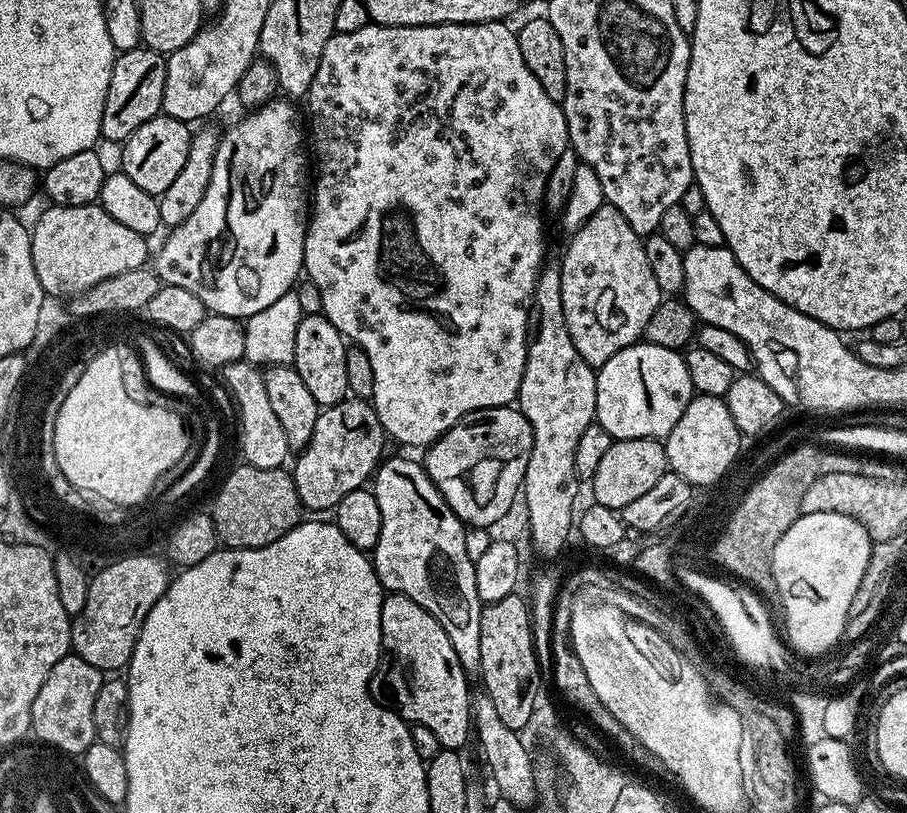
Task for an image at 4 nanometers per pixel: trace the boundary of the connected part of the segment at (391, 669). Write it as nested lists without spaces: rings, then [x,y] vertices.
[[[393,592],[385,595],[382,602],[382,626],[380,627],[380,643],[382,645],[383,655],[386,657],[386,668],[388,664],[388,684],[392,687],[392,696],[396,699],[395,707],[398,709],[405,721],[412,724],[421,724],[427,726],[434,733],[434,738],[438,738],[441,749],[444,750],[460,750],[463,744],[468,740],[468,734],[473,731],[474,723],[472,721],[472,709],[470,707],[470,695],[468,696],[468,680],[464,668],[458,662],[458,654],[454,654],[454,646],[450,646],[450,638],[446,638],[446,630],[442,630],[440,623],[432,617],[426,610],[422,610],[422,606],[418,606],[418,602],[414,602],[410,598],[406,598],[400,592]]]

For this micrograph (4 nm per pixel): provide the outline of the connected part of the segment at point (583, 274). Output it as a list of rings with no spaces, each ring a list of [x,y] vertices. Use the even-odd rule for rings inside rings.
[[[600,208],[571,236],[564,260],[559,261],[562,310],[578,354],[588,364],[599,366],[643,337],[662,293],[646,262],[642,237],[630,230],[630,222],[618,210]]]

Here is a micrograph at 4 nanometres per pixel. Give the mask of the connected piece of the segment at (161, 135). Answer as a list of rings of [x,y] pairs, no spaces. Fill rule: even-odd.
[[[163,114],[142,122],[142,126],[138,126],[138,130],[134,130],[134,134],[123,141],[124,153],[120,156],[124,163],[121,164],[122,170],[130,178],[130,182],[142,186],[146,194],[159,198],[170,187],[170,182],[174,182],[174,177],[182,171],[186,154],[190,154],[192,134],[193,129],[185,121]]]

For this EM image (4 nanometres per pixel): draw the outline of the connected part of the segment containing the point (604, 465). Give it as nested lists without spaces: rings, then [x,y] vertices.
[[[626,438],[625,440],[613,440],[610,450],[600,459],[598,470],[594,470],[590,487],[592,487],[591,499],[595,503],[613,510],[623,510],[630,506],[641,494],[646,494],[669,472],[666,450],[660,440],[650,438]]]

